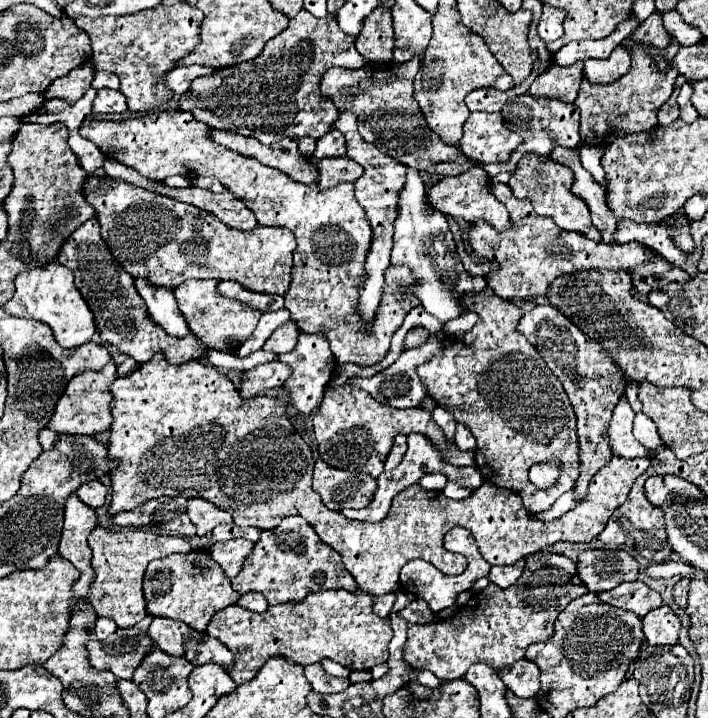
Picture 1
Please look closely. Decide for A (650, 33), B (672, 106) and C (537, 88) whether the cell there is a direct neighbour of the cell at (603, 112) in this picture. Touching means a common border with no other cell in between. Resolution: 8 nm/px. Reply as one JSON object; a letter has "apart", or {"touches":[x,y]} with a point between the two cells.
{"A":{"touches":[643,43]},"B":{"touches":[667,100]},"C":{"touches":[578,91]}}

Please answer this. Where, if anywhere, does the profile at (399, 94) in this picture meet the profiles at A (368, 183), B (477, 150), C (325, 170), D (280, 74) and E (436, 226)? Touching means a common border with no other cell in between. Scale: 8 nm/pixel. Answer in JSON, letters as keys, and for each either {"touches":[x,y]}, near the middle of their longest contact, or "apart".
{"A":{"touches":[371,142]},"B":{"touches":[467,156]},"C":"apart","D":{"touches":[322,77]},"E":{"touches":[414,168]}}

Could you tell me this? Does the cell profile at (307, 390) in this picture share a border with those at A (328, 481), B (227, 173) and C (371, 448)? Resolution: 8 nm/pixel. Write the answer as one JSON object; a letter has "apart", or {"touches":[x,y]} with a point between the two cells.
{"A":"apart","B":{"touches":[327,342]},"C":{"touches":[320,401]}}

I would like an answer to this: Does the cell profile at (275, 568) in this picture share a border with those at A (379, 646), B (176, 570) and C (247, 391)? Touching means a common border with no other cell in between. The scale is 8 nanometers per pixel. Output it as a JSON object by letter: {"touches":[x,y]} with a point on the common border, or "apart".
{"A":{"touches":[313,592]},"B":{"touches":[233,588]},"C":"apart"}

